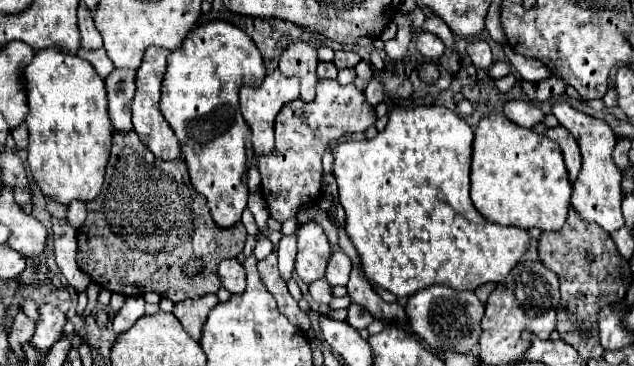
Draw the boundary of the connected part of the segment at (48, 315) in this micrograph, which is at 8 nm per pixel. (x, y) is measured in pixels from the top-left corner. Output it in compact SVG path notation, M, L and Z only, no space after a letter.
M46 304L40 308L40 318L36 322L36 332L30 340L32 346L44 350L50 348L54 342L58 342L64 334L64 324L66 324L66 314L62 314L58 308Z

